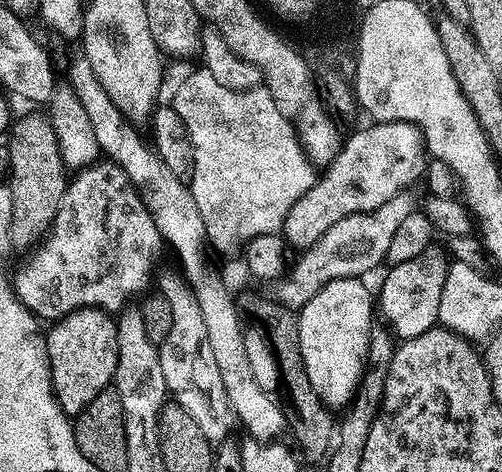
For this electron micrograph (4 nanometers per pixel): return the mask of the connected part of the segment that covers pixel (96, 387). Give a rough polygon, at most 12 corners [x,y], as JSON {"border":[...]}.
{"border":[[67,313],[45,338],[54,394],[73,419],[111,388],[118,322]]}

